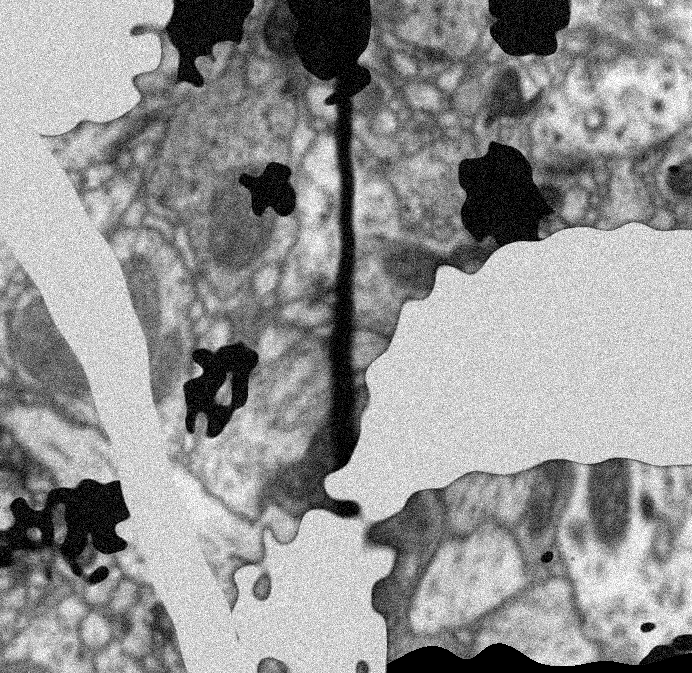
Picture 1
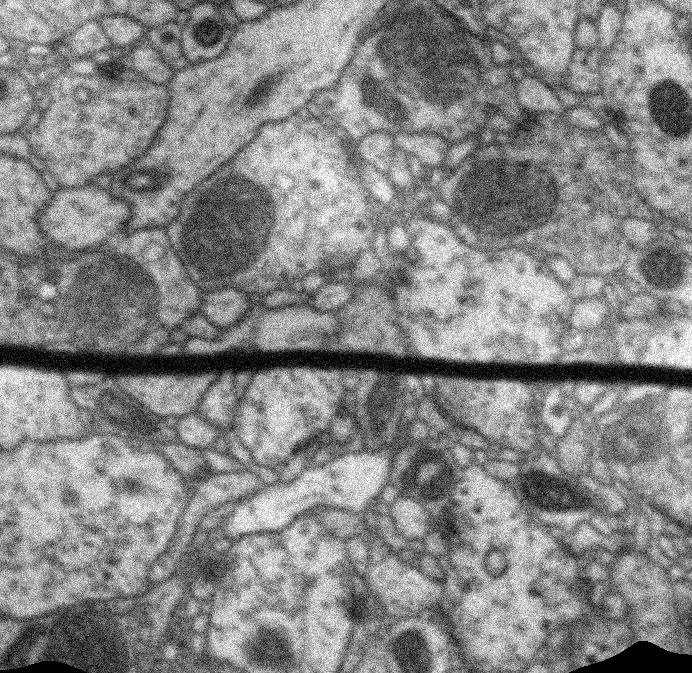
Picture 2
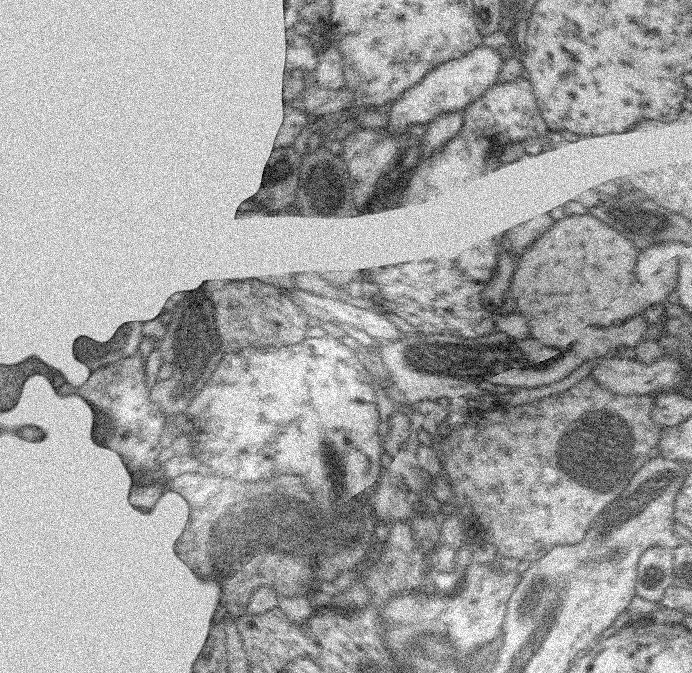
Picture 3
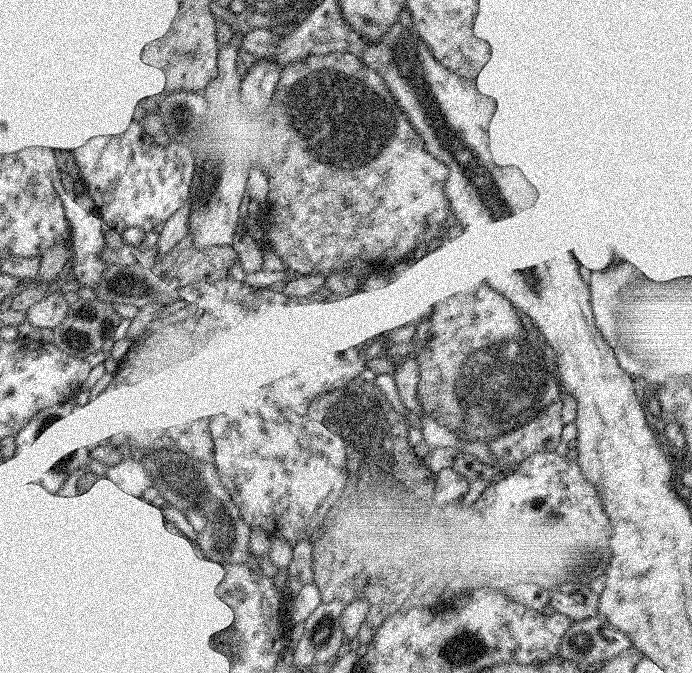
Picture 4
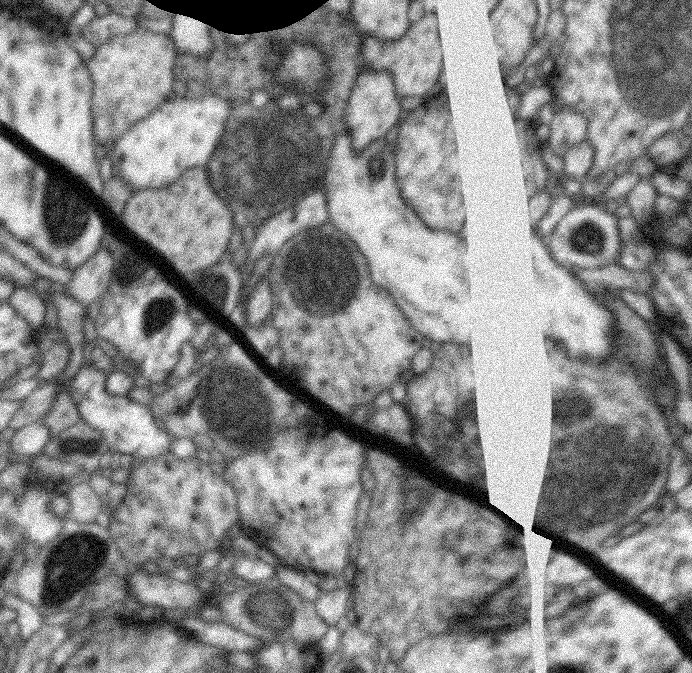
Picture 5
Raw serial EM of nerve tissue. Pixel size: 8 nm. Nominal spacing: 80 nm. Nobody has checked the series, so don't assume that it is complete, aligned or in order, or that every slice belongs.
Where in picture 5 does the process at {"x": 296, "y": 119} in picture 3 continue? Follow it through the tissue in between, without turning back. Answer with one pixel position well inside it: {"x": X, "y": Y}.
{"x": 29, "y": 440}

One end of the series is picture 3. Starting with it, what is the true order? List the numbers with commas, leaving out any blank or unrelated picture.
3, 4, 2, 1, 5

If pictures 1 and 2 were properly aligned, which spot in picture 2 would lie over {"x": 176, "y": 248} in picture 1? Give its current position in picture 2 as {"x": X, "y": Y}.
{"x": 487, "y": 129}

